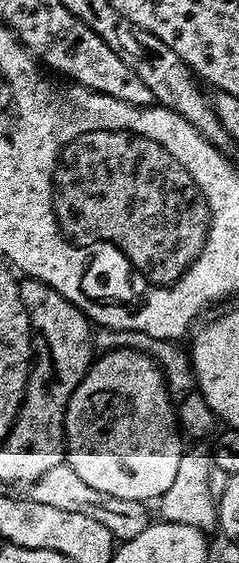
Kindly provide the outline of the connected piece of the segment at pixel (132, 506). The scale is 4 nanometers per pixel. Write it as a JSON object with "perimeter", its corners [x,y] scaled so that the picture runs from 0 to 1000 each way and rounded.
{"perimeter":[[[280,821],[222,828],[205,842],[172,842],[172,849],[142,853],[121,863],[121,886],[138,892],[188,892],[188,899],[238,899],[238,906],[360,913],[423,927],[423,934],[469,945],[498,963],[573,956],[573,948],[590,948],[590,941],[607,941],[623,929],[619,897],[603,890],[473,885],[473,877],[439,877],[423,870],[389,870],[389,863],[356,863],[339,842],[322,842],[322,835],[305,835]]]}

